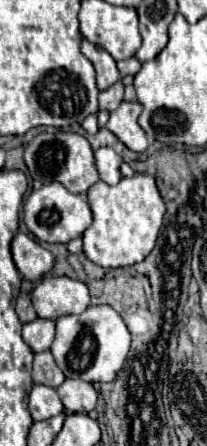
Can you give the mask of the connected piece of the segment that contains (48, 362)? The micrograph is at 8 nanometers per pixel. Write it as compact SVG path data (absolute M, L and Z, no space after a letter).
M51 351L35 353L33 359L33 383L43 383L49 387L59 387L63 383L63 373L57 367Z

